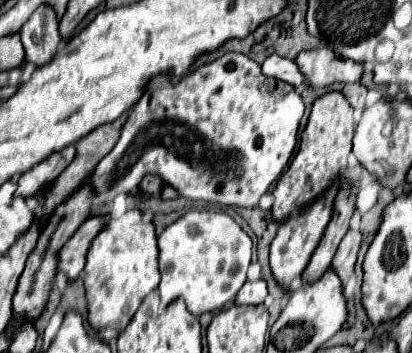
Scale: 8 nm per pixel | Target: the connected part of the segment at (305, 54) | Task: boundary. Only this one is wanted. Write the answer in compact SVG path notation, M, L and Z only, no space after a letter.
M325 46L315 50L303 50L295 58L295 64L305 76L307 86L313 88L325 88L335 82L357 82L363 74L363 66L359 62L343 60Z

